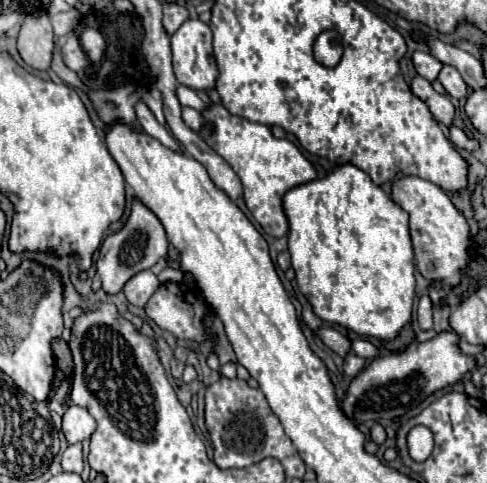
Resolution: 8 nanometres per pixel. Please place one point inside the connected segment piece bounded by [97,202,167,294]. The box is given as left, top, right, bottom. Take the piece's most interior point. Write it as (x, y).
(142, 242)

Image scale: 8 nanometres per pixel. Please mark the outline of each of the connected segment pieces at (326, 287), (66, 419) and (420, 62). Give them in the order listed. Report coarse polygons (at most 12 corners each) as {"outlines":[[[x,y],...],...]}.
{"outlines":[[[341,164],[283,196],[315,314],[393,340],[415,268],[407,212]],[[71,404],[63,414],[69,444],[89,440],[97,424],[87,408]],[[425,52],[413,54],[413,64],[429,82],[437,80],[443,64]]]}

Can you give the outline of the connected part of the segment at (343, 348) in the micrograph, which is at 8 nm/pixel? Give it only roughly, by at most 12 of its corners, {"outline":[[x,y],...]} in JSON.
{"outline":[[333,328],[317,332],[339,356],[351,352],[351,342]]}

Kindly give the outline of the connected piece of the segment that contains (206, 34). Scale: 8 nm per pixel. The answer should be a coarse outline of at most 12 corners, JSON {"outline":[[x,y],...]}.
{"outline":[[185,20],[171,36],[173,72],[193,90],[215,86],[211,28]]}

